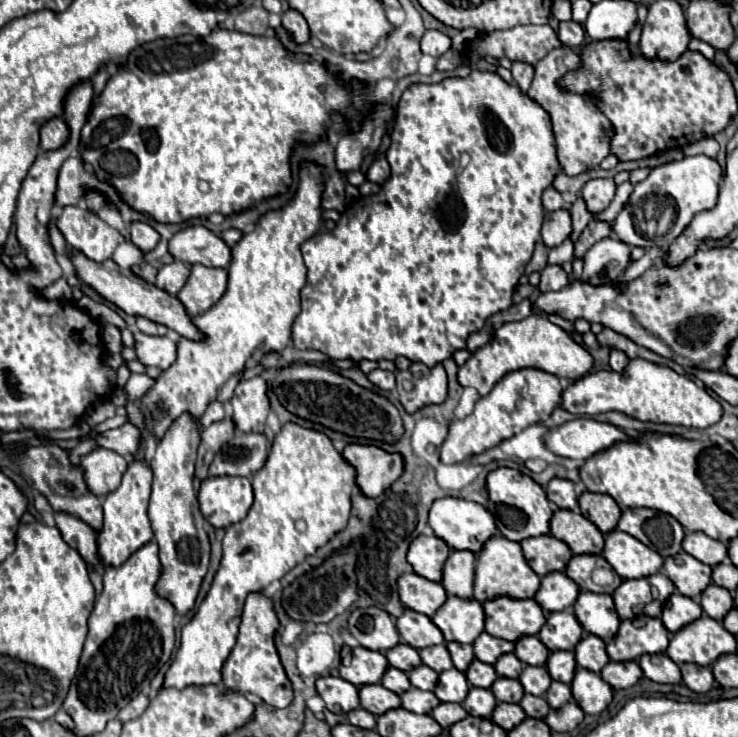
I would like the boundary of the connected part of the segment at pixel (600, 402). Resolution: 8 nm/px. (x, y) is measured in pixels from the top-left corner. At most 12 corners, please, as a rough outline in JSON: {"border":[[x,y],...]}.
{"border":[[634,358],[562,394],[572,414],[708,428],[722,406],[668,366]]}

